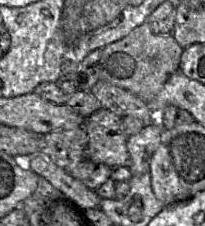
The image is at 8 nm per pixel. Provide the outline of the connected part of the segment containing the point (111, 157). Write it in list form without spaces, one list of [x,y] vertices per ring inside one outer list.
[[[100,108],[85,118],[83,128],[87,134],[86,160],[108,167],[131,166],[122,118]]]

